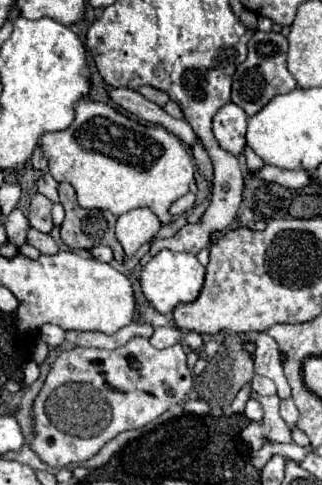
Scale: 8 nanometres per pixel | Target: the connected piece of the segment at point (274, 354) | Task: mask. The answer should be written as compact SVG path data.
M259 332L255 338L255 372L261 376L267 376L275 382L277 386L277 394L279 398L291 398L291 388L287 384L287 378L283 374L283 366L281 366L281 356L277 350L277 342L267 336L265 332Z

